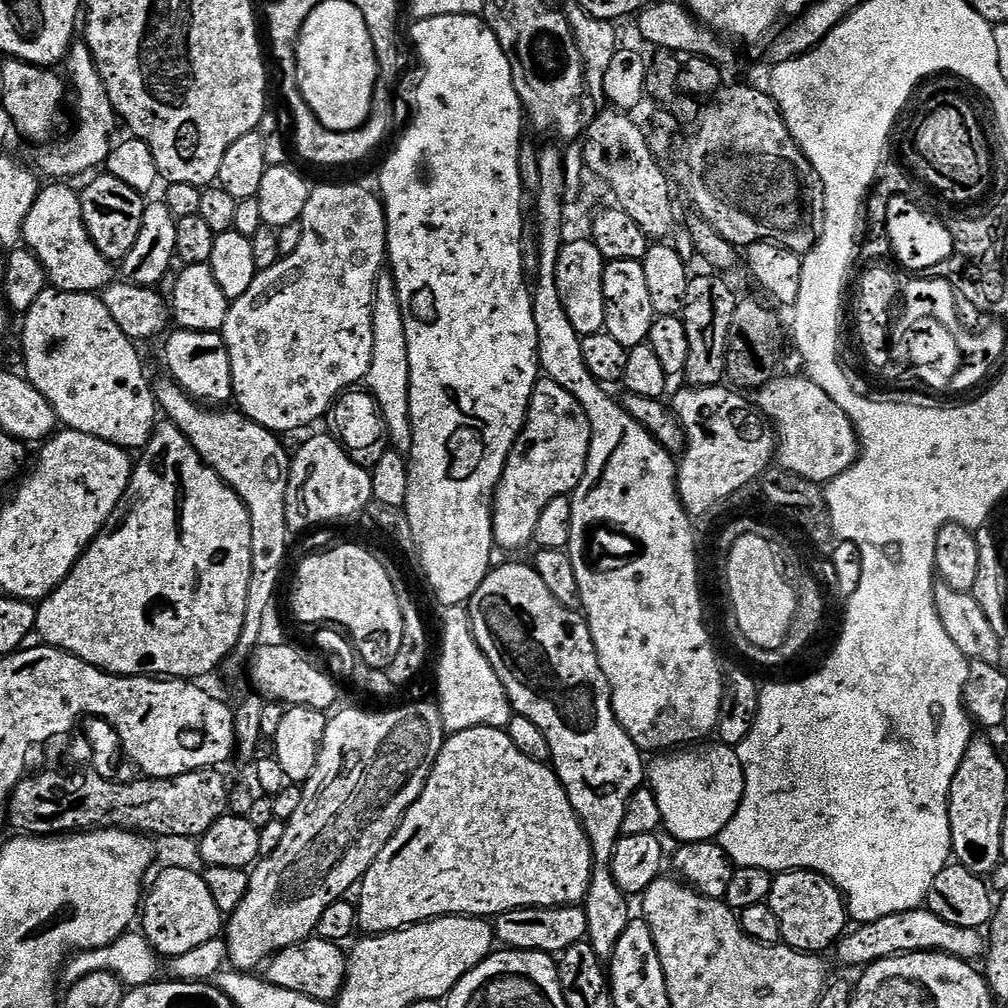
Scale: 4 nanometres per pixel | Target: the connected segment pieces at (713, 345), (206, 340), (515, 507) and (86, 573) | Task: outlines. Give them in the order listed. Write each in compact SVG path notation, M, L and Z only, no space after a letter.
M693 275L689 279L682 313L686 338L690 342L690 358L686 358L682 376L694 388L714 388L725 379L731 316L738 303L738 296L732 293L731 286L720 277L723 275L712 275L716 276Z
M185 328L174 332L163 341L165 342L164 364L168 367L167 375L175 380L177 386L192 399L201 402L217 400L220 403L217 405L227 405L224 403L227 400L229 403L233 399L232 371L230 370L230 354L226 350L223 335L220 332L195 332Z
M547 378L537 380L524 429L512 445L508 461L502 470L502 478L496 487L496 498L492 501L492 538L497 549L505 548L508 552L516 552L535 541L538 520L542 518L546 506L555 496L571 497L578 482L582 482L591 437L588 415L586 410L582 410L580 403L566 390L562 390L558 382Z
M171 422L157 423L152 439L139 453L135 461L128 489L104 523L104 529L90 542L90 546L78 558L70 574L54 589L45 600L39 601L36 610L35 635L41 636L49 648L61 648L63 652L74 654L95 668L110 672L114 676L155 676L157 678L200 678L219 669L224 660L239 642L243 619L246 616L247 591L250 588L250 514L234 489L214 471L207 462L190 446L186 434Z

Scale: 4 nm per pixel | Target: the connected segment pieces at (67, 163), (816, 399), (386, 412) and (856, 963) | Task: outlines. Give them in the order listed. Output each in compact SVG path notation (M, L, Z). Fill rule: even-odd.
M73 43L66 57L67 64L68 72L72 75L72 84L76 87L76 129L65 140L56 138L35 149L35 171L52 182L68 182L73 179L71 176L80 176L88 171L91 173L96 170L91 168L96 168L99 164L101 167L113 150L112 135L116 132L116 124L118 125L117 114L112 109L87 43Z
M776 374L755 393L754 404L757 409L770 421L777 438L775 459L779 467L787 472L798 474L802 478L812 480L824 486L829 480L838 478L860 455L860 439L856 437L856 428L850 422L848 415L822 390L822 386L809 380L807 375L782 376Z
M382 270L376 280L372 325L374 350L371 352L370 370L365 376L364 384L382 410L391 447L401 454L408 454L413 446L413 426L409 414L409 350L401 304L398 302L396 279L388 270Z
M924 906L902 914L890 914L869 924L856 924L851 930L845 931L834 945L837 958L857 970L875 964L878 960L904 956L908 952L943 952L947 956L974 962L976 958L981 959L985 955L986 949L987 939L979 929L944 922Z

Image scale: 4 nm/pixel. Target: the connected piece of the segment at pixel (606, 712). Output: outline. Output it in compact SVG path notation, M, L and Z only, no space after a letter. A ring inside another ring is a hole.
M504 564L493 567L487 578L482 582L482 586L478 586L478 590L473 594L471 600L466 605L468 609L468 617L470 618L470 626L474 638L478 642L478 646L482 650L482 654L486 654L486 658L490 662L490 666L494 666L494 674L498 674L498 678L502 682L502 686L508 691L508 700L512 704L512 710L515 715L525 716L530 718L530 722L534 722L534 726L538 726L538 730L542 730L542 734L546 734L546 742L550 746L550 754L552 755L550 764L556 773L556 777L562 782L562 786L566 790L566 794L570 798L570 806L574 806L574 810L580 815L580 824L586 830L588 841L592 847L592 881L588 887L588 892L584 896L583 910L586 914L586 926L588 934L586 937L587 943L591 944L594 954L598 954L601 961L611 961L614 954L614 946L618 946L618 938L622 938L622 934L626 934L626 926L634 919L634 912L628 903L629 897L618 886L618 882L614 882L614 874L612 873L612 859L614 858L614 850L616 843L620 841L622 826L622 818L626 818L626 802L630 802L630 798L638 791L646 780L646 760L640 751L640 747L632 741L626 734L626 730L622 730L622 726L618 722L618 718L612 709L612 691L608 685L606 674L602 674L602 666L598 662L598 654L594 650L594 638L588 629L588 621L577 610L567 608L554 598L549 587L542 582L542 578L536 573L533 565L526 564Z

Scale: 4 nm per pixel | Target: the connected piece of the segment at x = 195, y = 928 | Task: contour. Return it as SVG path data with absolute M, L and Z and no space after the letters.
M165 868L156 881L151 881L142 900L142 934L148 939L149 946L161 957L171 958L187 954L221 935L226 924L225 913L218 910L200 872L184 869Z

